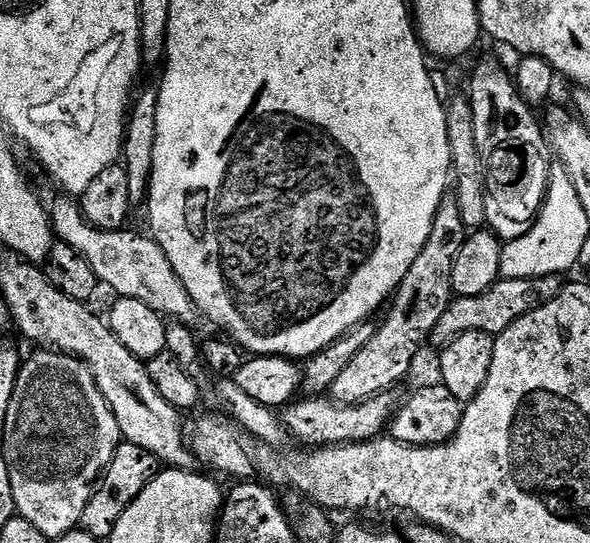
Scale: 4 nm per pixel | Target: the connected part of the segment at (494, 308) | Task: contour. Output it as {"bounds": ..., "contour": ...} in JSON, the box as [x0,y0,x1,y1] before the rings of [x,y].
{"bounds":[431,275,564,347],"contour":[[[560,275],[542,276],[536,279],[499,278],[497,283],[481,295],[457,296],[453,299],[448,311],[433,329],[431,344],[441,347],[466,331],[484,331],[490,336],[497,336],[511,326],[516,319],[522,318],[534,309],[539,309],[544,303],[551,302],[563,288],[564,281]]]}

